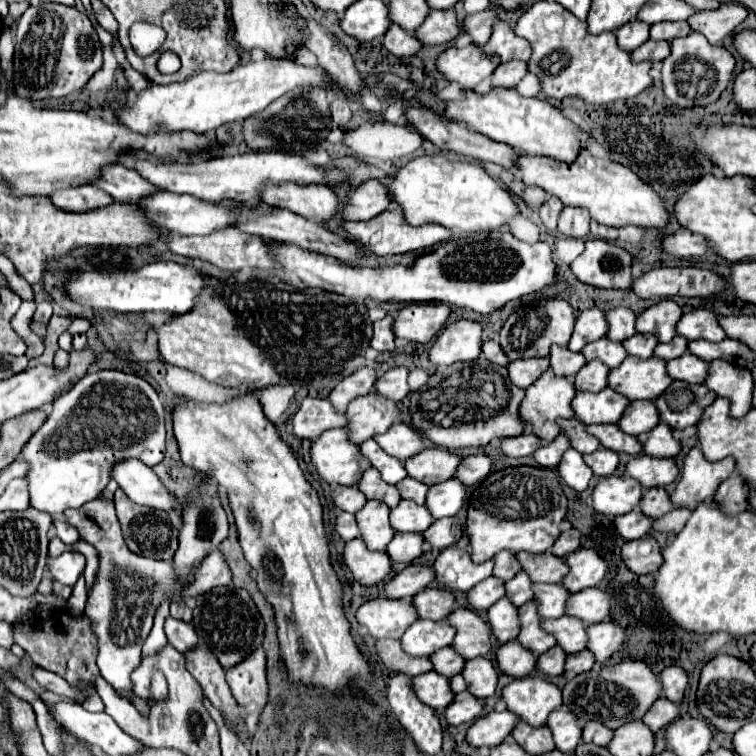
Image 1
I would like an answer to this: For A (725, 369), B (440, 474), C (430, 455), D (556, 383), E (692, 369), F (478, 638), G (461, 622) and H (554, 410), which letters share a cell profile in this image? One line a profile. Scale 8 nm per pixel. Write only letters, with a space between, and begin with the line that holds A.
A
B C
D H
E
F G

